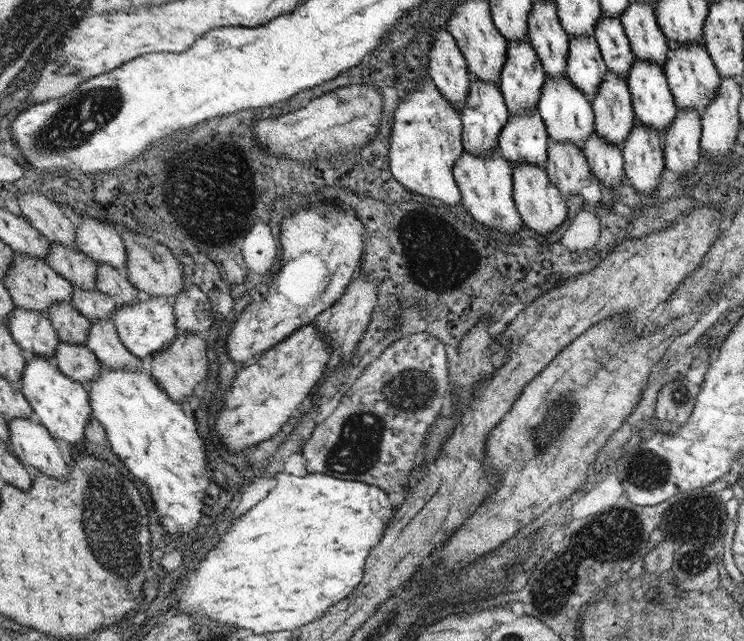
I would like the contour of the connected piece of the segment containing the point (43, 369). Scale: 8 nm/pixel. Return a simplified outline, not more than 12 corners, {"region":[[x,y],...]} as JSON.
{"region":[[25,358],[17,388],[53,438],[81,448],[93,416],[83,384]]}

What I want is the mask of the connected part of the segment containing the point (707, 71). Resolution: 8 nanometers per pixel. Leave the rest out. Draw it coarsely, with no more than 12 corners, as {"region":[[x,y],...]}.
{"region":[[701,42],[669,44],[663,72],[677,110],[715,100],[719,68]]}

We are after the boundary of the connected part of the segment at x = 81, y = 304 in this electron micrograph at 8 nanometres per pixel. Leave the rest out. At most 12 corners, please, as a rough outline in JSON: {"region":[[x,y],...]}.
{"region":[[73,288],[71,306],[89,322],[111,320],[117,304],[99,290]]}

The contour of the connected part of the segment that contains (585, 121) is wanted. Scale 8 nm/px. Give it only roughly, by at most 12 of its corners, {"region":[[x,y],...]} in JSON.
{"region":[[567,76],[547,78],[537,112],[545,134],[583,150],[593,102]]}

